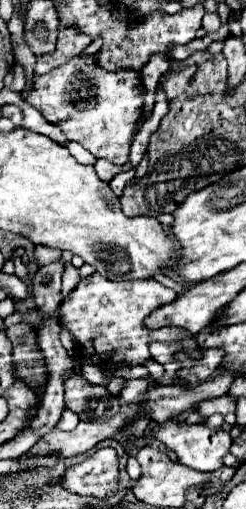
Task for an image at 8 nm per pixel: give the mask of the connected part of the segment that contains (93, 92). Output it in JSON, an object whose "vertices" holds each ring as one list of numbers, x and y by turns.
{"vertices":[[73,57,69,63,45,75,35,75,33,89,21,95,49,123,55,123,67,135,67,139,81,143,95,157,105,157,107,161,115,165,123,165,129,159,129,141,131,141,131,135,135,133,135,123,143,117,143,97,141,97,139,73,131,69,105,71,105,69,97,69,97,63,93,57]]}

